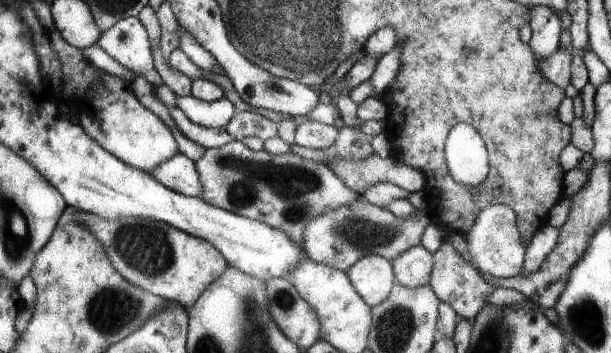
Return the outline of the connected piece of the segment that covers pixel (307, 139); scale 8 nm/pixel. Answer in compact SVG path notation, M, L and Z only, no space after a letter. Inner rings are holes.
M307 120L297 126L294 136L295 146L308 149L326 149L339 138L339 130L334 125L326 125Z

